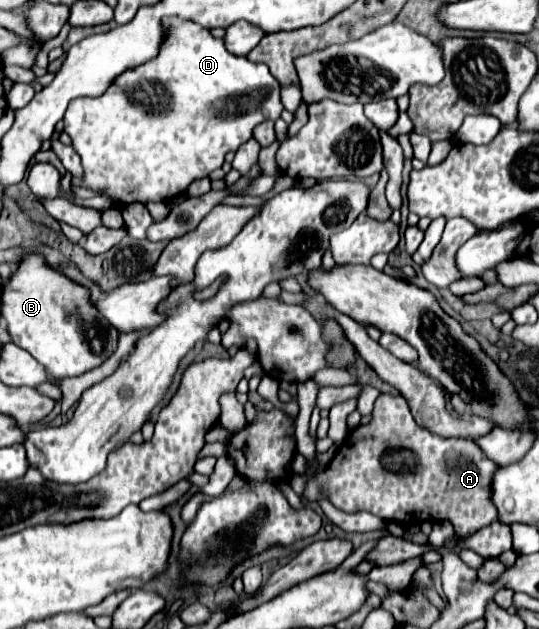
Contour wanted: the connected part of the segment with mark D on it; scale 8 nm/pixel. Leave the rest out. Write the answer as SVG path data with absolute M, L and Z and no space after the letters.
M167 19L163 27L167 27L169 35L155 59L123 71L103 95L71 101L63 119L65 133L71 137L83 163L83 177L71 179L71 185L111 197L119 209L127 203L145 205L185 193L195 179L207 177L211 171L219 169L229 151L237 151L249 141L255 125L265 119L277 121L283 111L279 81L269 73L267 65L231 55L223 39L215 39L207 29L191 21Z

